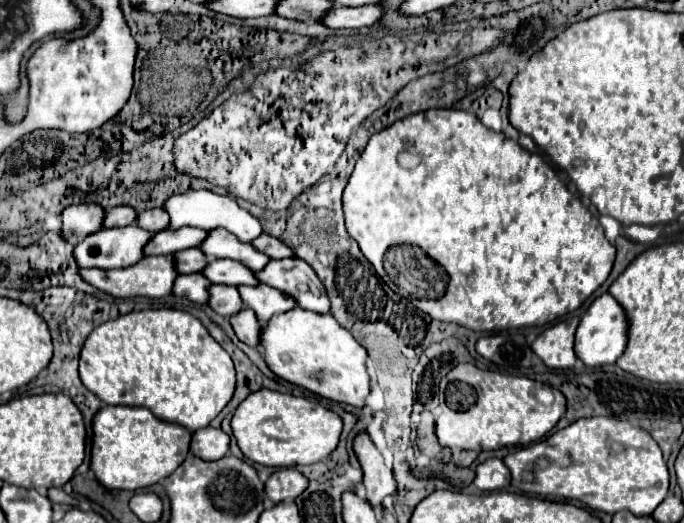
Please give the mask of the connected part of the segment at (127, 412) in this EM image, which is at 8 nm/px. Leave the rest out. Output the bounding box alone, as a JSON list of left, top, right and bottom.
[90,406,192,490]

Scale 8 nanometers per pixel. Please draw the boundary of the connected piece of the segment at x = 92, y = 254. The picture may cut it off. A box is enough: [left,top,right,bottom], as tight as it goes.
[72,224,152,268]

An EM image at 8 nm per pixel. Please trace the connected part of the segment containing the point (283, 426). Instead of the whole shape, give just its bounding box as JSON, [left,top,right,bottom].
[230,388,342,468]

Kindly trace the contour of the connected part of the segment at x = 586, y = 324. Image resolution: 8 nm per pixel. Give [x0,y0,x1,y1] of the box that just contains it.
[574,292,628,368]

